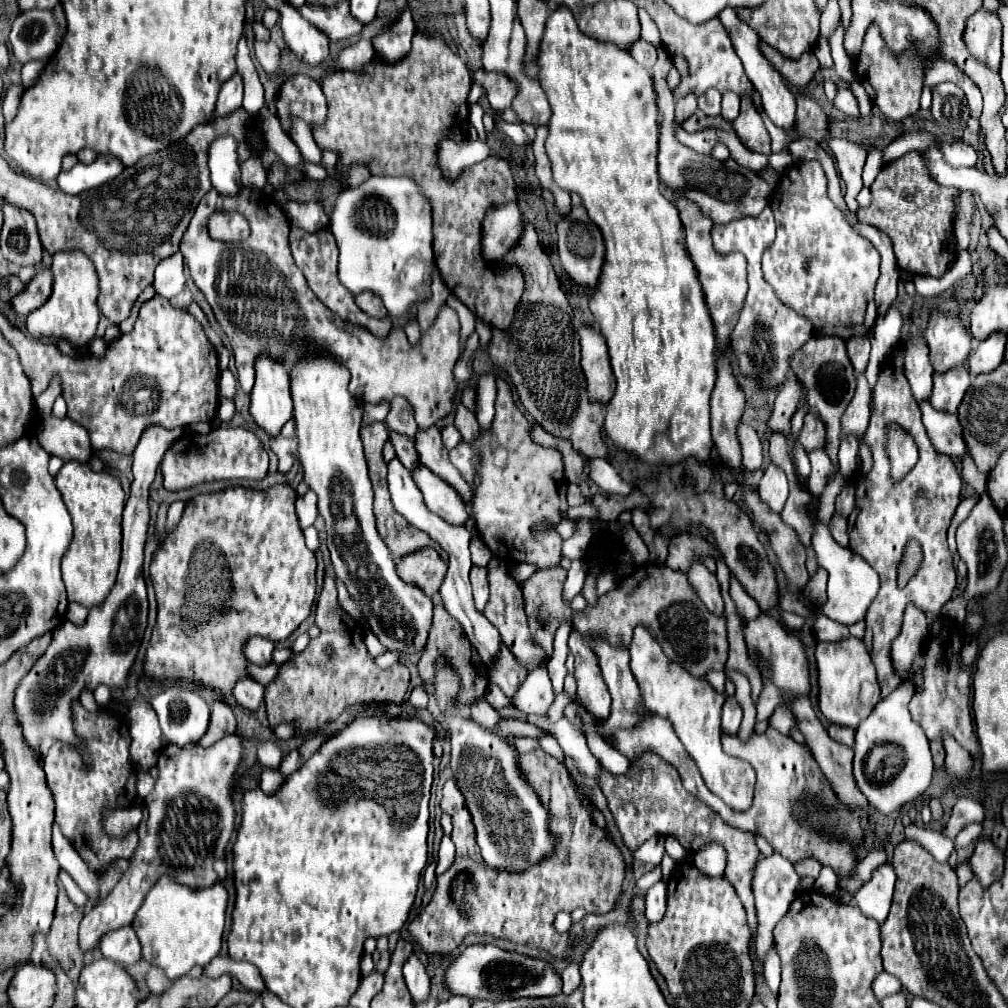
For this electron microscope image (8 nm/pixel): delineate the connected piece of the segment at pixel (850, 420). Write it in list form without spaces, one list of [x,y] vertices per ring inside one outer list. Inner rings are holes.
[[[857,373],[857,391],[855,397],[851,399],[845,415],[841,417],[841,425],[843,425],[843,435],[845,433],[855,433],[855,435],[863,435],[863,431],[869,425],[869,401],[871,401],[871,389],[869,389],[869,381],[863,373]]]

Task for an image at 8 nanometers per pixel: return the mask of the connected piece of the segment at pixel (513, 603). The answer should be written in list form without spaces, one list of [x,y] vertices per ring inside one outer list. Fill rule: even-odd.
[[[493,557],[488,563],[488,570],[490,575],[490,596],[483,615],[499,629],[503,643],[509,647],[509,651],[517,657],[517,661],[521,665],[525,665],[529,671],[535,667],[543,667],[547,661],[545,653],[541,651],[541,647],[533,645],[529,629],[527,629],[527,617],[525,617],[525,607],[523,607],[523,593],[521,587],[511,579],[505,563],[499,558]]]

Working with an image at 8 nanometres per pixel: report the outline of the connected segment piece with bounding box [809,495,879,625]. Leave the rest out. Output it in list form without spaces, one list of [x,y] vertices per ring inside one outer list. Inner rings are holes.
[[[813,495],[813,503],[809,503],[809,519],[813,519],[811,547],[815,551],[817,563],[821,567],[825,567],[827,573],[829,573],[829,589],[827,589],[829,599],[823,605],[823,613],[833,621],[851,625],[851,623],[857,623],[857,621],[865,619],[867,607],[871,605],[871,601],[875,599],[875,595],[879,591],[877,571],[873,571],[873,567],[869,567],[869,563],[865,563],[865,559],[861,559],[861,555],[857,555],[849,547],[839,545],[831,535],[829,523],[823,523],[817,517],[817,511],[819,511],[819,497]]]

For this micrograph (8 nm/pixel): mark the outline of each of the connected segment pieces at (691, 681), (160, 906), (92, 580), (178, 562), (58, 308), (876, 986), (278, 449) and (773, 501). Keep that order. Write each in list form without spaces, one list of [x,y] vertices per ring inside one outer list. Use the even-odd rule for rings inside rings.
[[[637,627],[633,641],[629,645],[631,653],[631,671],[639,683],[641,697],[647,709],[657,711],[661,717],[669,719],[683,747],[697,763],[707,787],[719,795],[723,801],[736,811],[744,811],[752,805],[755,771],[741,759],[727,757],[721,749],[721,707],[725,695],[715,691],[705,679],[697,679],[685,671],[677,661],[669,659],[657,639],[645,629]]]
[[[163,877],[149,891],[145,903],[133,919],[133,929],[139,937],[143,957],[153,965],[163,967],[171,981],[187,975],[195,965],[205,967],[221,951],[227,903],[229,893],[221,883],[195,891]]]
[[[67,461],[55,477],[55,485],[63,495],[65,507],[73,519],[73,539],[69,551],[61,559],[63,581],[69,601],[81,603],[87,609],[95,607],[109,595],[121,557],[121,511],[125,505],[125,491],[121,481],[107,469],[93,471],[87,463]]]
[[[277,483],[277,485],[273,485],[273,487],[269,487],[265,491],[245,489],[245,487],[237,485],[237,487],[231,487],[231,489],[219,491],[219,493],[197,495],[191,501],[187,501],[181,521],[177,523],[177,527],[173,531],[169,531],[165,535],[163,543],[153,553],[153,561],[151,561],[151,581],[153,581],[155,593],[157,593],[159,607],[157,607],[157,625],[153,627],[151,641],[149,641],[147,655],[145,655],[145,663],[143,663],[143,671],[145,671],[147,677],[151,677],[157,683],[167,681],[167,679],[187,679],[187,681],[193,681],[193,683],[201,683],[205,689],[211,689],[211,691],[231,693],[239,679],[249,677],[249,671],[247,671],[249,661],[247,661],[247,657],[243,653],[243,647],[249,641],[249,637],[261,635],[261,637],[269,639],[269,641],[273,641],[273,643],[285,641],[311,615],[313,601],[315,601],[315,587],[317,587],[315,585],[317,559],[315,559],[315,553],[309,551],[307,545],[305,545],[303,531],[301,531],[301,527],[297,523],[297,515],[295,515],[295,499],[297,499],[297,493],[289,483]],[[201,625],[207,625],[207,637],[201,639],[201,641],[195,641],[195,637],[201,635],[201,633],[197,633]]]
[[[61,251],[53,255],[53,293],[45,305],[37,311],[29,313],[27,317],[27,331],[35,339],[51,337],[51,339],[65,339],[77,349],[87,349],[95,337],[99,325],[99,307],[97,307],[97,275],[93,263],[85,259],[81,251]]]
[[[881,971],[877,975],[877,979],[873,981],[873,993],[875,993],[877,1001],[881,1001],[881,999],[885,999],[889,995],[895,995],[899,991],[901,991],[901,983],[893,975],[889,975],[887,971]]]
[[[270,438],[269,447],[279,457],[279,471],[289,471],[297,459],[297,439]]]
[[[773,463],[767,467],[761,483],[759,483],[759,493],[761,493],[761,499],[771,507],[775,509],[777,513],[781,513],[781,507],[785,505],[785,499],[787,499],[787,493],[789,493],[789,487],[787,487],[787,477],[785,473],[781,473],[779,467],[773,467]]]

